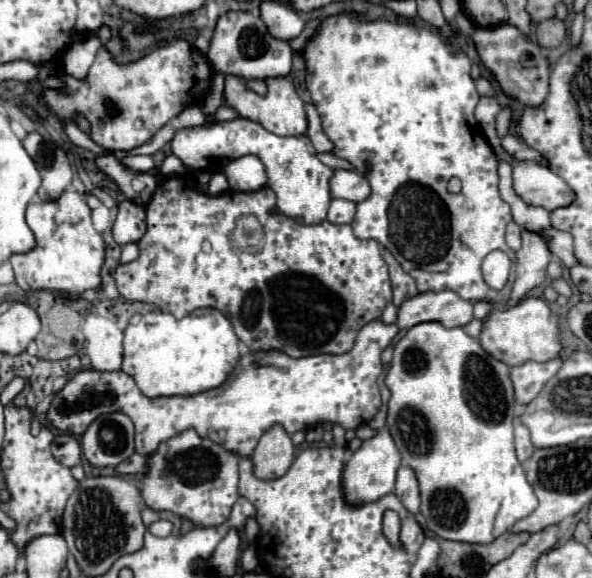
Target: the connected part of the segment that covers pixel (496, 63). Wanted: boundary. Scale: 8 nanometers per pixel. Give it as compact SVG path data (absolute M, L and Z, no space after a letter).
M499 26L495 30L481 30L473 32L473 42L483 64L495 74L505 94L521 100L527 106L539 106L549 92L549 62L541 56L541 48L529 42L525 36L519 34L513 26Z

